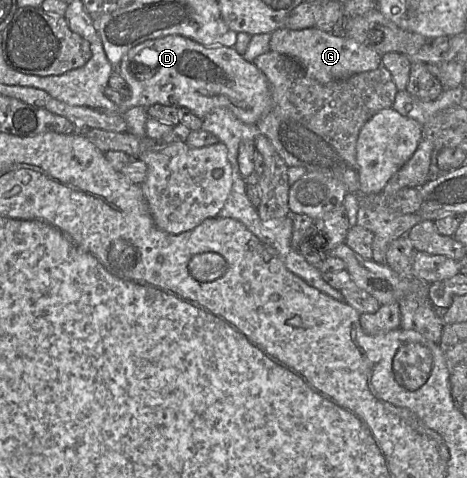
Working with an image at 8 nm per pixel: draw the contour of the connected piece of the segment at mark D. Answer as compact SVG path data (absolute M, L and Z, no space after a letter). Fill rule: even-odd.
M180 35L147 40L133 47L123 56L117 71L131 91L130 96L118 107L120 114L132 107L148 108L160 104L188 108L196 116L204 119L216 108L227 108L243 123L256 124L272 106L267 79L253 62L246 61L233 47L204 46Z

